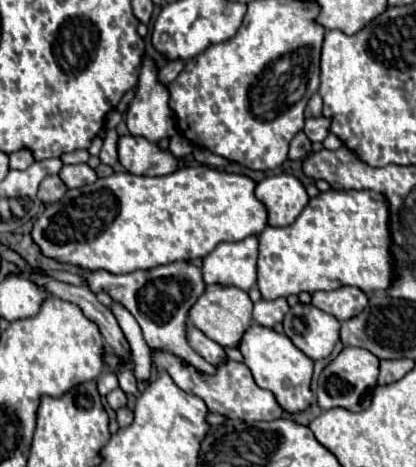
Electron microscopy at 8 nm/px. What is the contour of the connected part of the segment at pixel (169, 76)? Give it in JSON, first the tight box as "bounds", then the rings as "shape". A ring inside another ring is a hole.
{"bounds":[159,59,185,85],"shape":[[[181,59],[169,61],[169,63],[159,71],[159,79],[161,79],[165,85],[169,85],[169,83],[175,81],[175,77],[181,73],[183,67],[185,67],[185,61],[181,61]]]}

